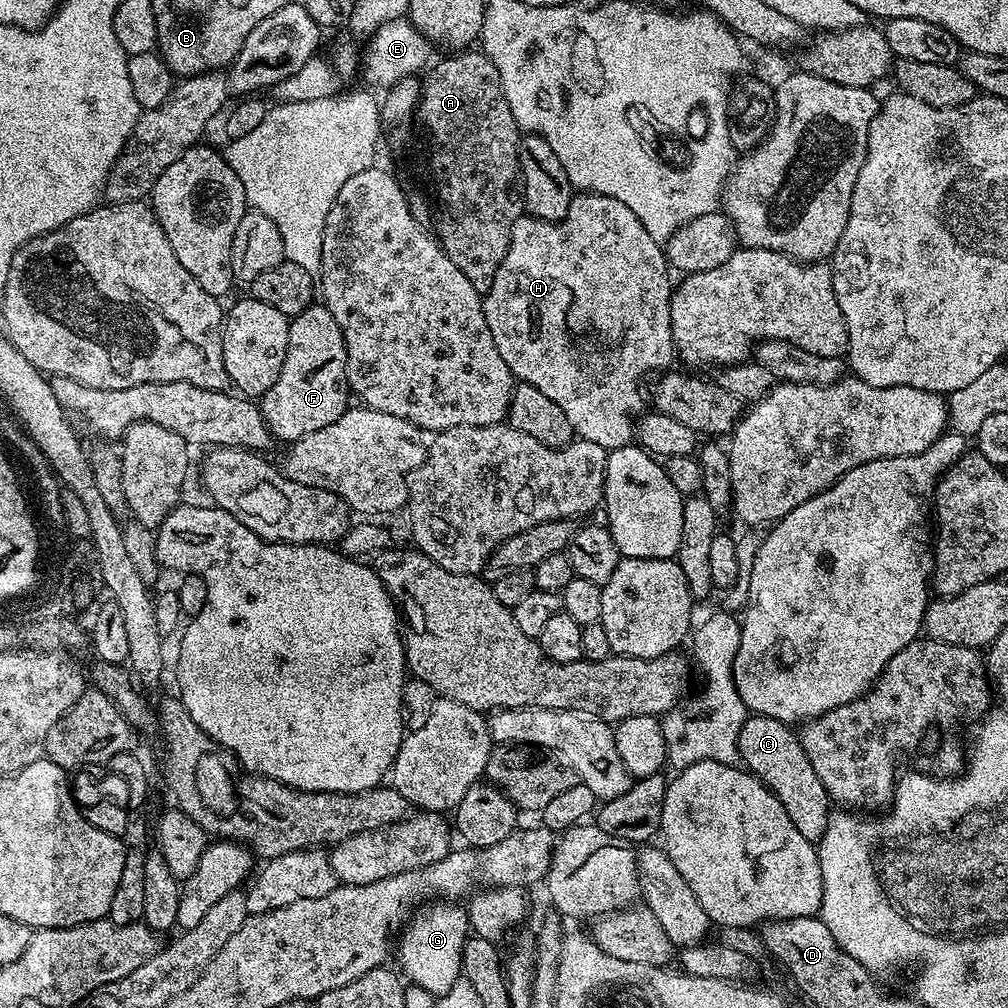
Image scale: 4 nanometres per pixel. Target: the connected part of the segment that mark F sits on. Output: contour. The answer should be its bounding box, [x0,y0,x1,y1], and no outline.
[259,302,350,442]

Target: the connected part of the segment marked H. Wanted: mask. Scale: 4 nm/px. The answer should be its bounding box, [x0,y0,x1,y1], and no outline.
[482,192,674,450]

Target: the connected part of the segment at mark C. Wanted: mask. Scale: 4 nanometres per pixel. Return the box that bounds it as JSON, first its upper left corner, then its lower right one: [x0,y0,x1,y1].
[738,714,832,843]

